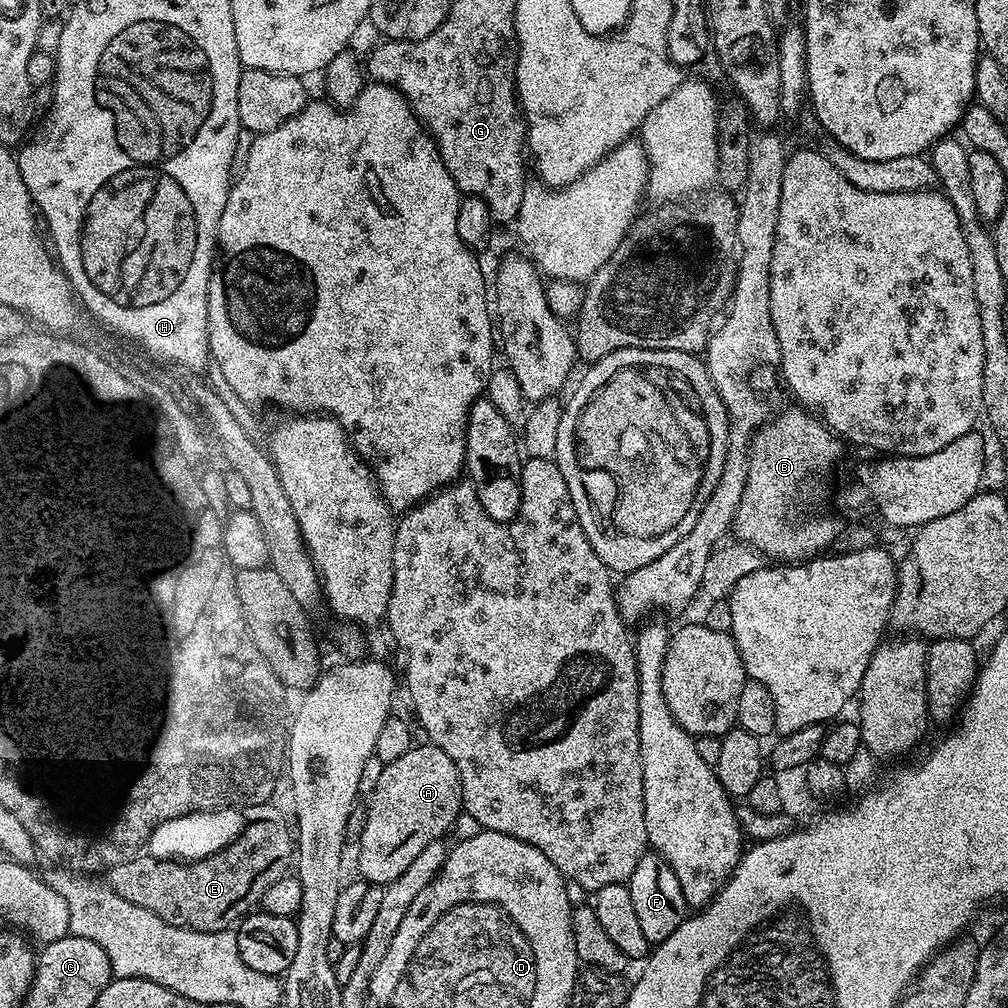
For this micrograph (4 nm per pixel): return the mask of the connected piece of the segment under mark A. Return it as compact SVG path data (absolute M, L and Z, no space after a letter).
M426 742L424 744L424 746L420 746L420 744L413 745L412 749L407 751L406 754L402 754L401 758L396 758L394 762L383 765L379 769L380 772L374 782L370 802L367 802L366 804L364 830L362 830L362 836L356 847L356 853L358 853L356 856L356 862L359 870L357 873L361 879L368 880L372 884L383 886L394 881L395 878L398 878L398 875L402 874L403 871L410 866L410 863L414 862L415 858L418 858L418 856L422 854L422 850L424 850L426 846L430 844L430 842L443 839L446 836L445 833L447 831L449 833L453 829L457 817L461 815L463 809L463 804L461 802L461 778L458 774L457 767L454 766L453 759L435 744L431 742Z

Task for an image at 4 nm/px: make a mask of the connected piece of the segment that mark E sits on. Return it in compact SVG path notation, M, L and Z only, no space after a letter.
M263 809L261 820L245 823L241 834L221 852L201 860L159 860L137 854L131 860L109 868L107 887L118 898L158 914L170 926L199 932L223 932L249 915L263 901L266 890L289 875L294 864L294 832L278 809Z

